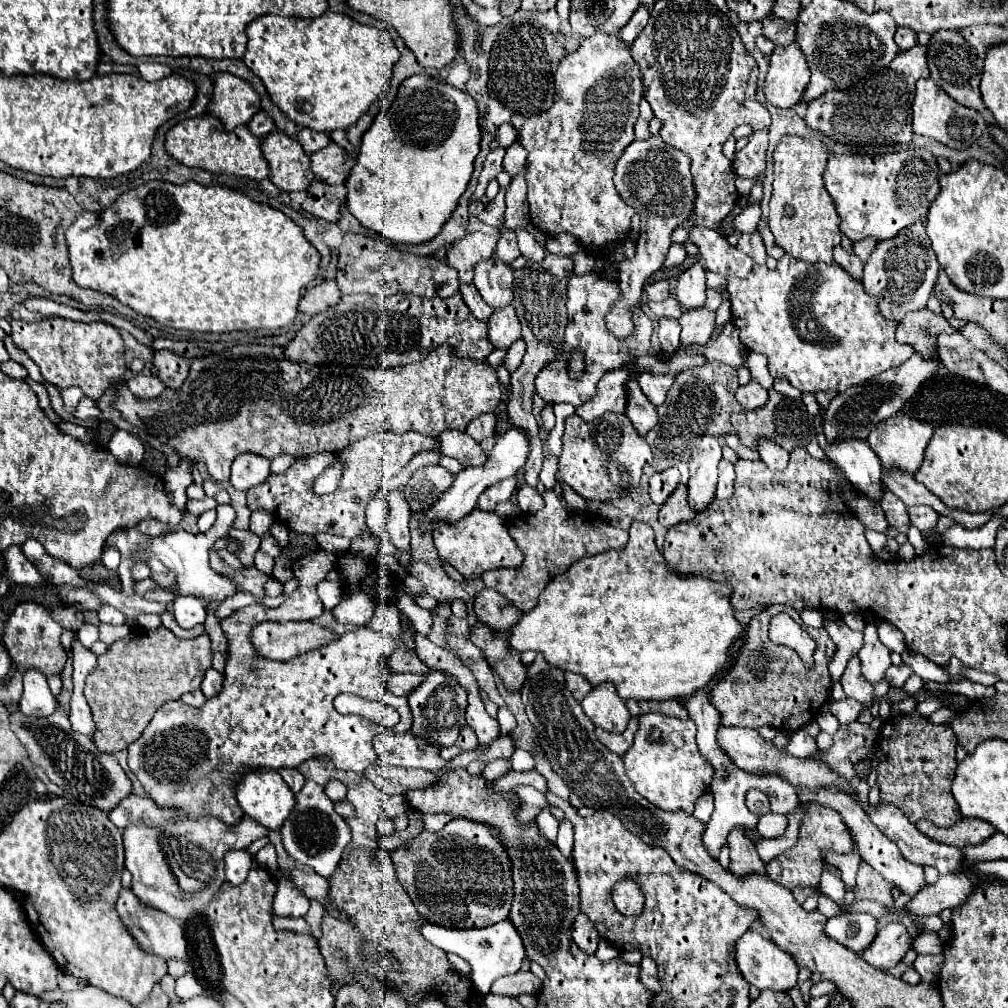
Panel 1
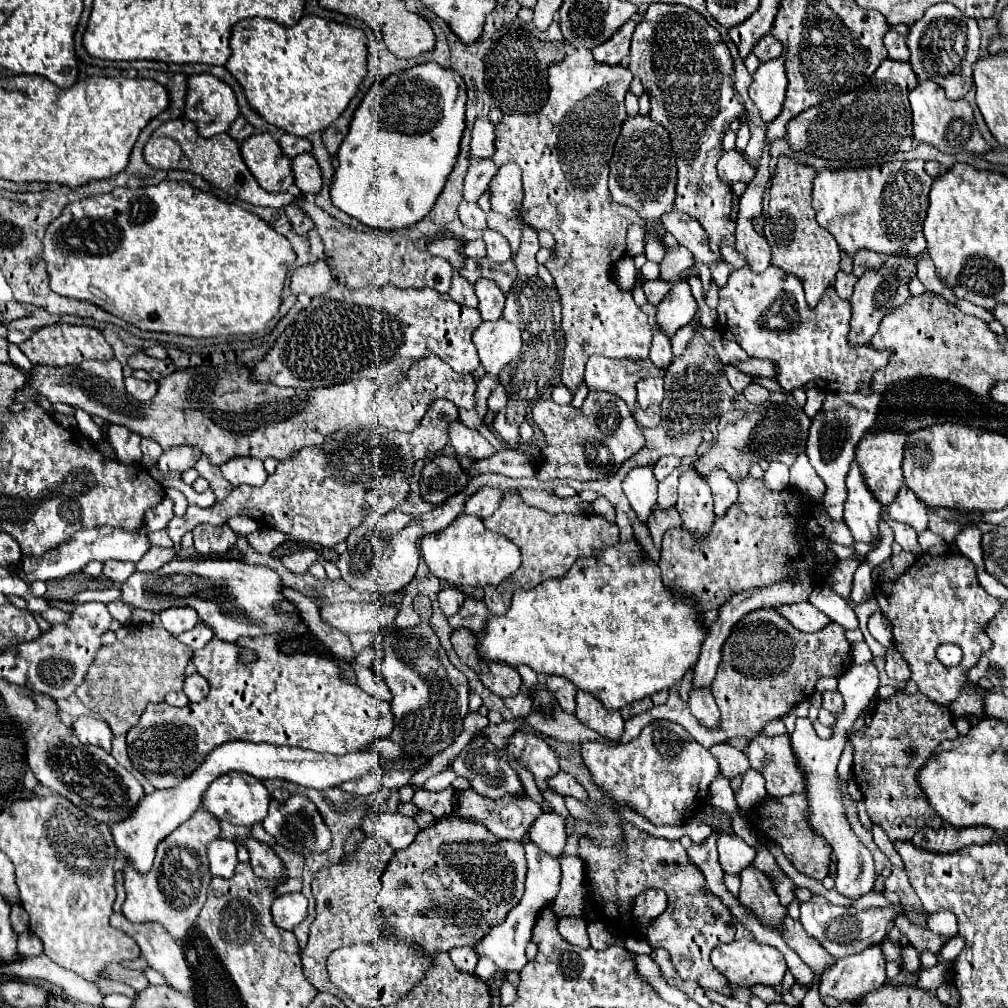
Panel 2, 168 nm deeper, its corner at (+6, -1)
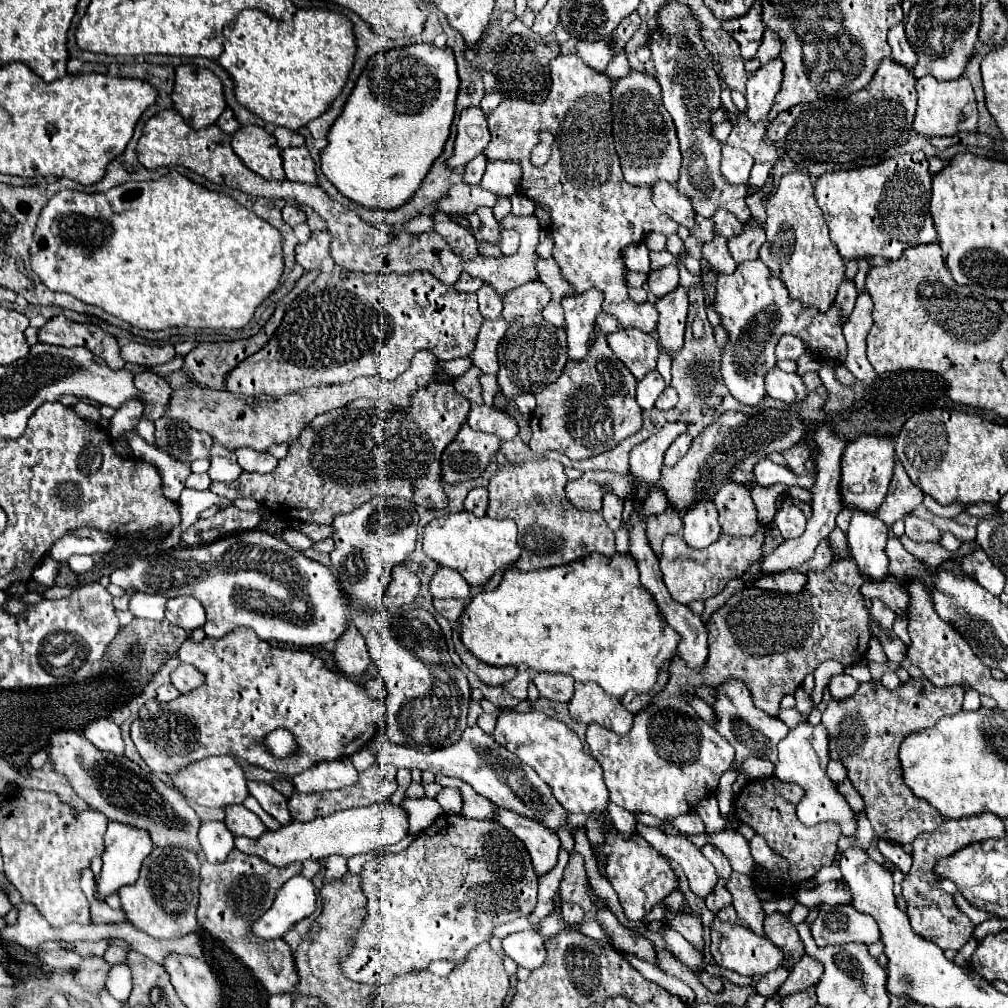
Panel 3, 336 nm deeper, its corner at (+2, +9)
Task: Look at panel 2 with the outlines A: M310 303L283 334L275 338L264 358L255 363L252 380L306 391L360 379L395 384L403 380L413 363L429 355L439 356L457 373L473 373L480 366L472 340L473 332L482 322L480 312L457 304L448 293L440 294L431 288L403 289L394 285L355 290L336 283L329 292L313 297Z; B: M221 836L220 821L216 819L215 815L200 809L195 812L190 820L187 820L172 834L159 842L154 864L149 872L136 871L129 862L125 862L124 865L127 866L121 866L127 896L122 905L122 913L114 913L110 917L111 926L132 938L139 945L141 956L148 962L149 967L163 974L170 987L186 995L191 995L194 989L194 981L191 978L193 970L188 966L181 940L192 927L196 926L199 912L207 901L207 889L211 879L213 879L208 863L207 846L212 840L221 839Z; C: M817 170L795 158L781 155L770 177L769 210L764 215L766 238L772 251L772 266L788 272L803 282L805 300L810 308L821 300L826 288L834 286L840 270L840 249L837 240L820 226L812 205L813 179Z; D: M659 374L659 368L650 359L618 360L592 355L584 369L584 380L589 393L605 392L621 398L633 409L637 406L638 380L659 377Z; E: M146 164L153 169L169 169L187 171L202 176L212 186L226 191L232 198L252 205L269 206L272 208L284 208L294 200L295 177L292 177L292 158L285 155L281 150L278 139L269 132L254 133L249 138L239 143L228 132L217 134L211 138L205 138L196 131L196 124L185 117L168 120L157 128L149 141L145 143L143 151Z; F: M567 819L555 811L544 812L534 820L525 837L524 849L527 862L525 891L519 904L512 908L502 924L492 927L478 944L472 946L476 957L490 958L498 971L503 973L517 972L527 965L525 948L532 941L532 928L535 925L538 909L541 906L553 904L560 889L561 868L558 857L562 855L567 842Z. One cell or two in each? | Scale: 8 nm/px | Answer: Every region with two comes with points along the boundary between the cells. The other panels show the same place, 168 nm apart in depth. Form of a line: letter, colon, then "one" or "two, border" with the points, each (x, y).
A: one
B: two, border (122, 913), (132, 921), (155, 921), (160, 923), (180, 942)
C: one
D: one
E: two, border (240, 143), (239, 151), (243, 162), (261, 187), (270, 192), (292, 192)
F: two, border (525, 842), (533, 842), (541, 850), (557, 857)

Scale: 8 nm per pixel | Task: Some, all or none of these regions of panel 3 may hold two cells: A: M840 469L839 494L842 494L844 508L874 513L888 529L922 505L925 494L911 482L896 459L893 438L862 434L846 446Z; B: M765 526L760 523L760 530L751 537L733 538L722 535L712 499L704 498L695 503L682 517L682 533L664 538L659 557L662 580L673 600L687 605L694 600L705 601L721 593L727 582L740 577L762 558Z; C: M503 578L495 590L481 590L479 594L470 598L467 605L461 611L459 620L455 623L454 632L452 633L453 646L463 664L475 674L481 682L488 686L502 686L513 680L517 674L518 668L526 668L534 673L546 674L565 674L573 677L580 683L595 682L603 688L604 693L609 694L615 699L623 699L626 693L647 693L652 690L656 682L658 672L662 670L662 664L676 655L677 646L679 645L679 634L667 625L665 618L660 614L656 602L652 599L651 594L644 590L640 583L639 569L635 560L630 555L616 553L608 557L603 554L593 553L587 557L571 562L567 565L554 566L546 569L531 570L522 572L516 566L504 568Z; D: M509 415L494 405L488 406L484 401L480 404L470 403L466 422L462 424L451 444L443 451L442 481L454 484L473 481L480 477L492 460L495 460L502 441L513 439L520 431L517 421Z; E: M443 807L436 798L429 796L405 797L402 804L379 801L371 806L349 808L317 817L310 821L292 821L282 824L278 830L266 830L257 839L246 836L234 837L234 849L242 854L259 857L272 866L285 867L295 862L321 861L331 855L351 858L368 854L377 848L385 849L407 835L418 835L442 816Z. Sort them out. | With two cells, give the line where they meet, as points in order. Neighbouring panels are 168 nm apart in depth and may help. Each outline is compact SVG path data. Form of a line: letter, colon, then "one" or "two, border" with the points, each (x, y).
A: two, border (896, 459), (886, 493), (874, 513)
B: two, border (681, 534), (682, 539), (694, 549), (707, 547), (721, 534)
C: two, border (455, 628), (466, 649), (485, 664), (514, 665), (517, 668)
D: two, border (466, 420), (473, 429), (493, 433), (502, 440)
E: two, border (402, 804), (407, 814), (408, 831), (410, 833)

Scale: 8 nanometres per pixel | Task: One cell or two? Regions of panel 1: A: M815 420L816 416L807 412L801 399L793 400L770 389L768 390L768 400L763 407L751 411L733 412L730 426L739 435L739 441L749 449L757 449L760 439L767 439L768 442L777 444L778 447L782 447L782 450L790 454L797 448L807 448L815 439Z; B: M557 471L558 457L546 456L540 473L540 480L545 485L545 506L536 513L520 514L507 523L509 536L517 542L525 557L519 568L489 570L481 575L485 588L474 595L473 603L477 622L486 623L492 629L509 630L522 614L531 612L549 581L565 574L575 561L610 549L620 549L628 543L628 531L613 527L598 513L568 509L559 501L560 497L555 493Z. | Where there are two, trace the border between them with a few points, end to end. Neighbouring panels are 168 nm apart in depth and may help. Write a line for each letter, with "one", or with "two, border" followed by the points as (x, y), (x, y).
A: one
B: two, border (485, 588), (495, 590), (501, 594), (522, 613)

